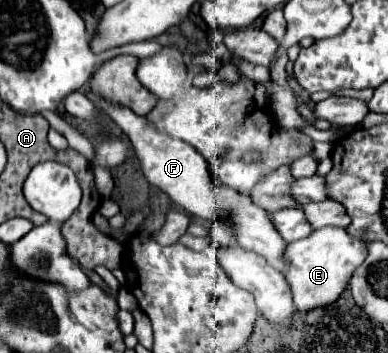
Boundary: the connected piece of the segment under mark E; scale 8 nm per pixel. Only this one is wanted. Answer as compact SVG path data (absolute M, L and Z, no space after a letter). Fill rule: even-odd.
M323 227L313 231L309 237L289 243L285 251L287 273L285 279L291 285L293 301L299 313L311 309L327 307L335 303L343 291L349 287L351 273L367 257L367 239L359 235L349 235L343 227Z

